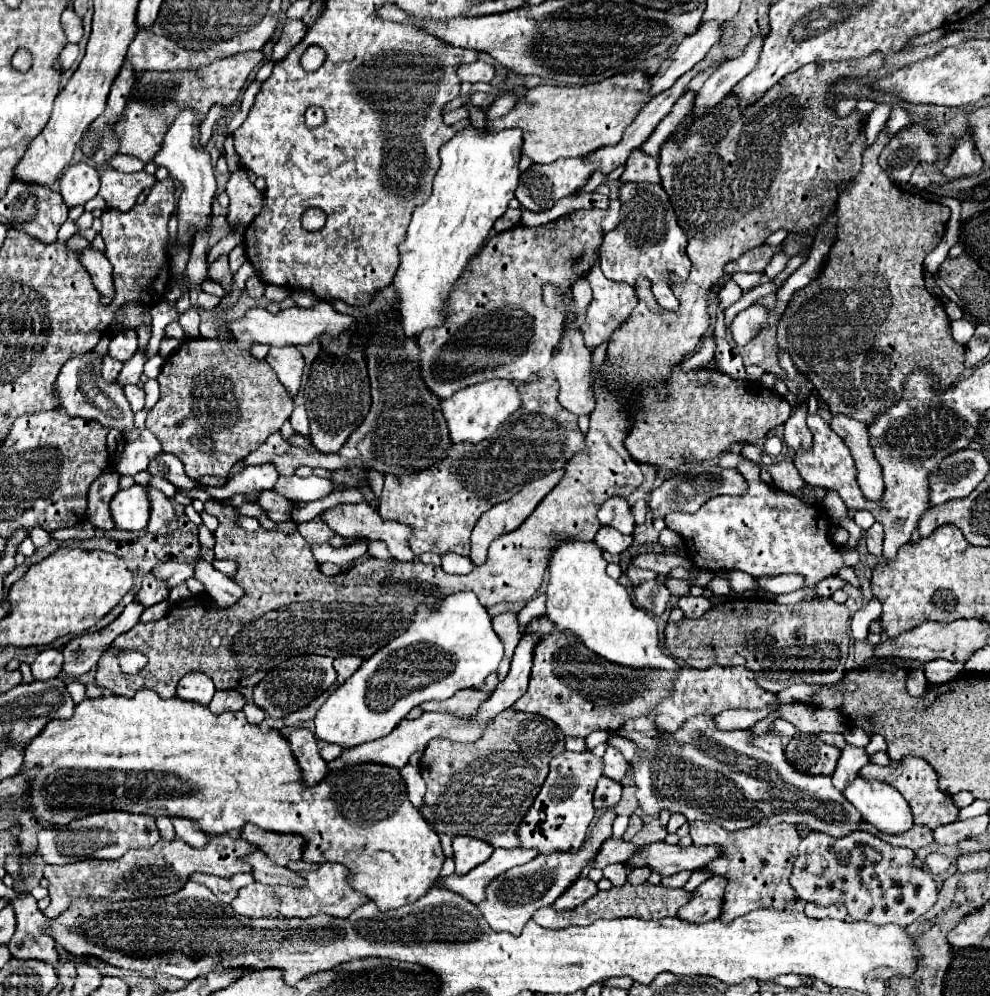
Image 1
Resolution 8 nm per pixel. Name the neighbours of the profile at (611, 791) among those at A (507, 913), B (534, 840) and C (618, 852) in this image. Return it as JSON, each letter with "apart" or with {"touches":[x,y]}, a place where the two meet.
{"A":{"touches":[605,810]},"B":{"touches":[593,794]},"C":"apart"}

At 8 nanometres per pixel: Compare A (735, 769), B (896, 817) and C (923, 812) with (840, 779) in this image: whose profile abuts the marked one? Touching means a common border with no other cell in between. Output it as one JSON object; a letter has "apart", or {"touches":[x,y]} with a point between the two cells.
{"A":{"touches":[835,787]},"B":{"touches":[850,784]},"C":{"touches":[862,768]}}

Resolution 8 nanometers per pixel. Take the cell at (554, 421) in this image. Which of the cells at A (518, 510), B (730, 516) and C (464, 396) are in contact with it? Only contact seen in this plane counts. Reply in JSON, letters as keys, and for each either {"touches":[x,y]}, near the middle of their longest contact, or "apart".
{"A":{"touches":[503,501]},"B":"apart","C":{"touches":[500,426]}}

